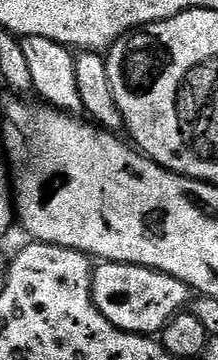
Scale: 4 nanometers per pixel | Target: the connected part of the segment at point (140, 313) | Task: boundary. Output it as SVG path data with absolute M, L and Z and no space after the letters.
M99 262L94 265L91 273L91 297L117 326L126 332L138 332L140 334L158 334L174 316L188 307L189 289L185 282L173 278L164 272L158 272L145 266L133 266L121 262Z

